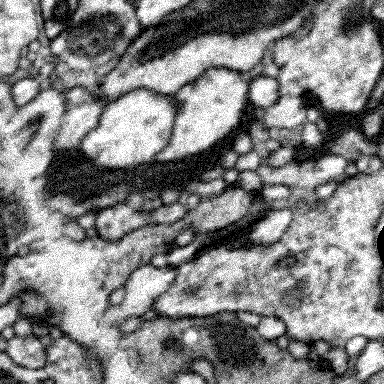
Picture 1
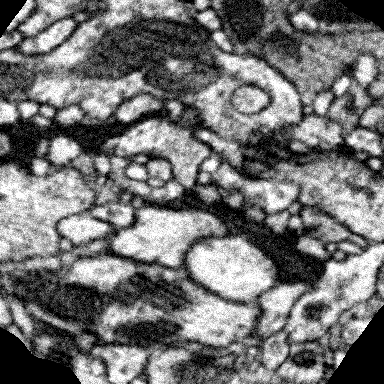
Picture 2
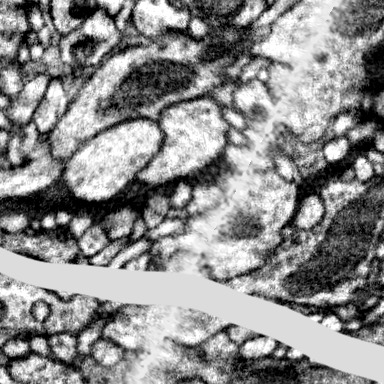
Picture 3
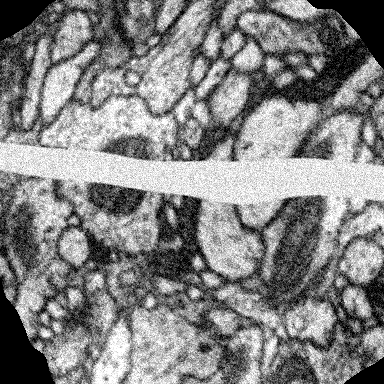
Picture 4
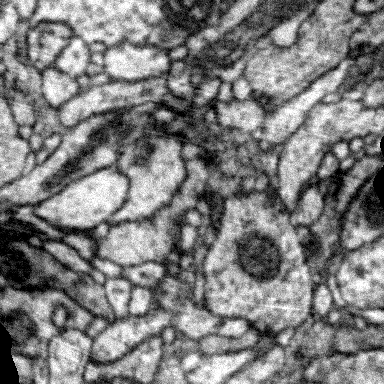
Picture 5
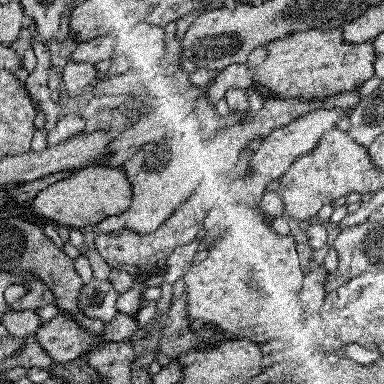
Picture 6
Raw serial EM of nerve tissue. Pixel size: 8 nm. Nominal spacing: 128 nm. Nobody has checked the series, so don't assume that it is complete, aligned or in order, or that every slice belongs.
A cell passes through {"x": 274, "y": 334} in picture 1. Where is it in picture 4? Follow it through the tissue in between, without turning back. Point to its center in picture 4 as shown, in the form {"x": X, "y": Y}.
{"x": 58, "y": 86}

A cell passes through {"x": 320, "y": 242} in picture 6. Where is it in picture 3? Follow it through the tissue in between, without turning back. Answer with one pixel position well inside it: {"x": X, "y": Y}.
{"x": 311, "y": 213}

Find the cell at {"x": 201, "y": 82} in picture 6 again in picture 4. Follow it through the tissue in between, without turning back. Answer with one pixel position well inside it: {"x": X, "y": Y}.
{"x": 222, "y": 320}

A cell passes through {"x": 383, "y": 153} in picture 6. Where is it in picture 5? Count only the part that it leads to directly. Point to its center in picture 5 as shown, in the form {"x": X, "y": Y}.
{"x": 379, "y": 88}

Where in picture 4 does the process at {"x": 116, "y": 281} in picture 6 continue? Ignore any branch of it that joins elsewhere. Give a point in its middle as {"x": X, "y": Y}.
{"x": 271, "y": 65}

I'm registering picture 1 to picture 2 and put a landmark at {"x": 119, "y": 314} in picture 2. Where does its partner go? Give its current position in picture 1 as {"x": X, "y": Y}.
{"x": 183, "y": 44}

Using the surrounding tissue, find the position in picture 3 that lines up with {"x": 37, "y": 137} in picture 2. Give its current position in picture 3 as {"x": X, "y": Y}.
{"x": 355, "y": 139}

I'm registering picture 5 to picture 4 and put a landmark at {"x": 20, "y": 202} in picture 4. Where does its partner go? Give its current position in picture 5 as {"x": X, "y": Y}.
{"x": 329, "y": 275}

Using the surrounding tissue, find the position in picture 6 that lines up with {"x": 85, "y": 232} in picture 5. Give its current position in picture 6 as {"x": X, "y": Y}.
{"x": 90, "y": 222}

